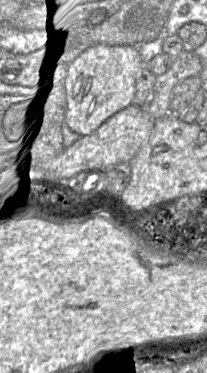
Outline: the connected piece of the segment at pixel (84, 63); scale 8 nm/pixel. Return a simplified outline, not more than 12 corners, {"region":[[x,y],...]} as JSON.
{"region":[[95,44],[67,69],[65,126],[91,135],[132,105],[138,46]]}

